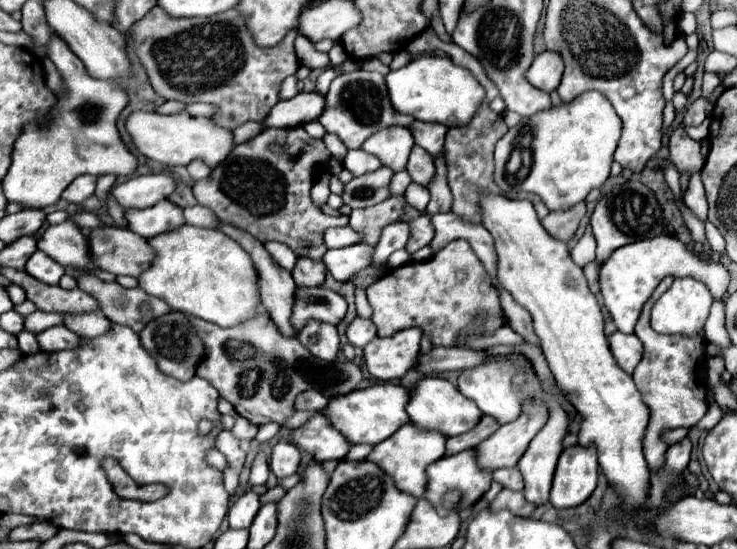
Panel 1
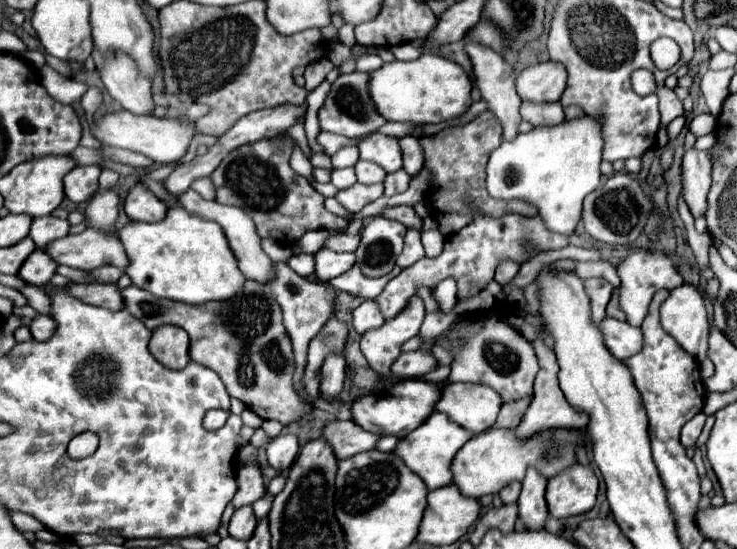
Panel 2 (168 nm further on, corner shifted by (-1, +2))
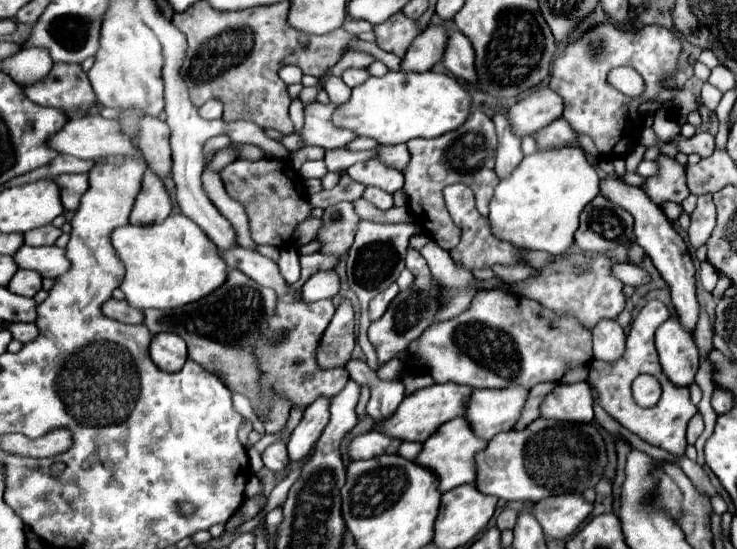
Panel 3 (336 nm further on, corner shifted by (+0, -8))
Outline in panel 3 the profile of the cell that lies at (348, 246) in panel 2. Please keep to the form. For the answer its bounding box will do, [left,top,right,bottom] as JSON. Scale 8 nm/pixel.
[290,252,338,292]

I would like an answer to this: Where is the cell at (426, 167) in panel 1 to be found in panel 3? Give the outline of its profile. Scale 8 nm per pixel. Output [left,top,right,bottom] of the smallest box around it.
[376,144,410,170]

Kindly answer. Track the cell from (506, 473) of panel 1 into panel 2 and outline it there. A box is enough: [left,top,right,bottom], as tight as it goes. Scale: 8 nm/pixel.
[499,482,521,504]

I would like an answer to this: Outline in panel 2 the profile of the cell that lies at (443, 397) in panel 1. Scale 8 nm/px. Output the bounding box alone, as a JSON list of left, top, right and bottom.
[435,384,501,434]

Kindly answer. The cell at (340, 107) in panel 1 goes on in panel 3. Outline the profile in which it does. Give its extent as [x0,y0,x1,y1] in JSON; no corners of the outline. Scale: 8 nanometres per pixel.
[300,102,356,150]

